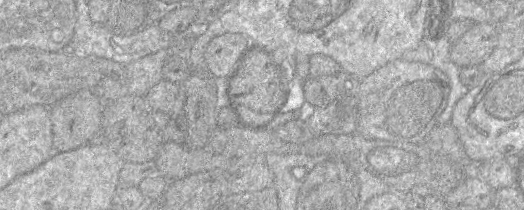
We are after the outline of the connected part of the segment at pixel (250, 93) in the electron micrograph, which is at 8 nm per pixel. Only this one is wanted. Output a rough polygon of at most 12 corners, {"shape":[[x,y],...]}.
{"shape":[[253,51],[229,84],[232,100],[279,112],[287,100],[274,57]]}

